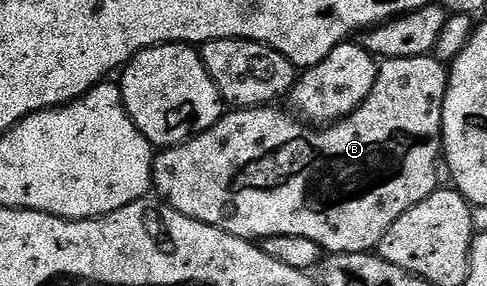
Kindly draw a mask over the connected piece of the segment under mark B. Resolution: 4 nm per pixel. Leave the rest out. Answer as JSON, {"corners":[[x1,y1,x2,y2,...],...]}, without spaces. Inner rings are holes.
{"corners":[[435,55,411,57,410,59,387,59,379,66,376,82,370,95,349,117,327,127,313,127,297,119,287,108,257,107,255,109,236,109,221,116,214,127,202,131,198,136,184,141,180,145,169,145,155,154,152,163,153,190,172,209,190,219,198,219,210,227,218,227,235,237,245,237,247,241,259,242,265,237,293,237,302,235,302,239,314,239,325,254,333,253,370,253,379,246,382,235,390,231,398,215,406,215,410,207,422,203,436,188,442,173,442,138,444,136,444,100,448,90,449,66]]}

